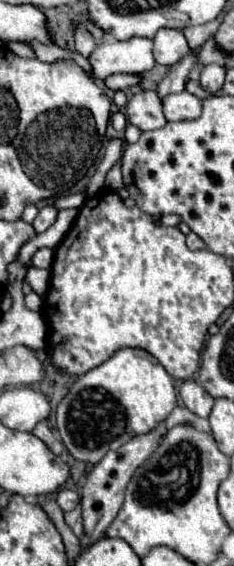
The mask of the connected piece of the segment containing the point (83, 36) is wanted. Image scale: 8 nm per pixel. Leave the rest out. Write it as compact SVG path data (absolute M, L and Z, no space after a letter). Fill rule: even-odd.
M77 29L75 31L75 49L83 55L83 57L89 57L95 49L95 41L91 37L89 31L83 31L83 29Z

